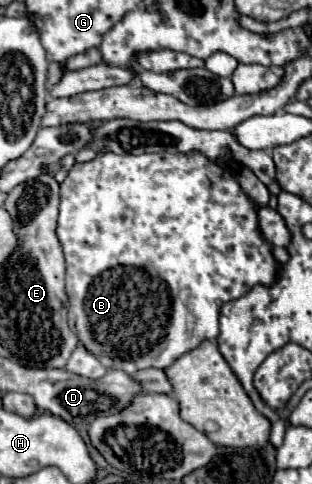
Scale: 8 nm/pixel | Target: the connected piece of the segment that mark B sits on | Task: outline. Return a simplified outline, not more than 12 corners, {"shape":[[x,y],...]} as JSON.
{"shape":[[98,154],[60,184],[68,320],[106,368],[220,334],[280,270],[236,174]]}

